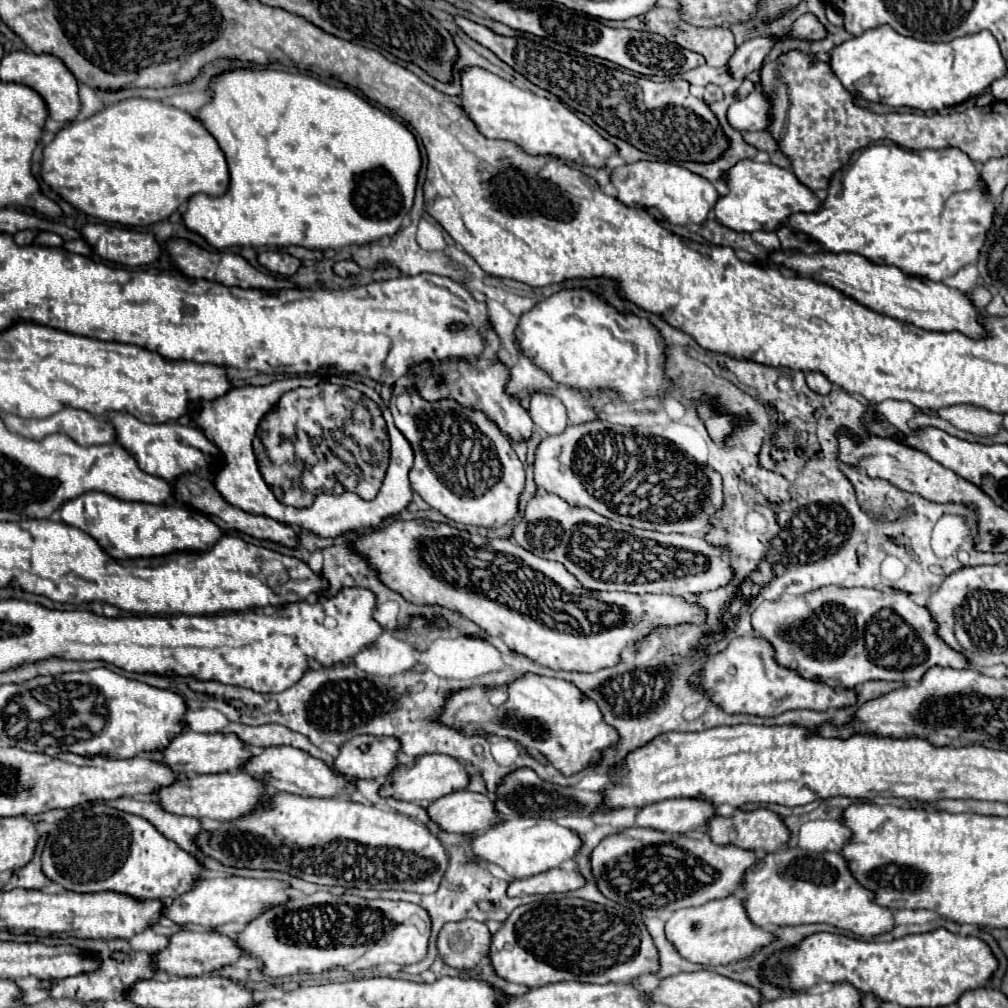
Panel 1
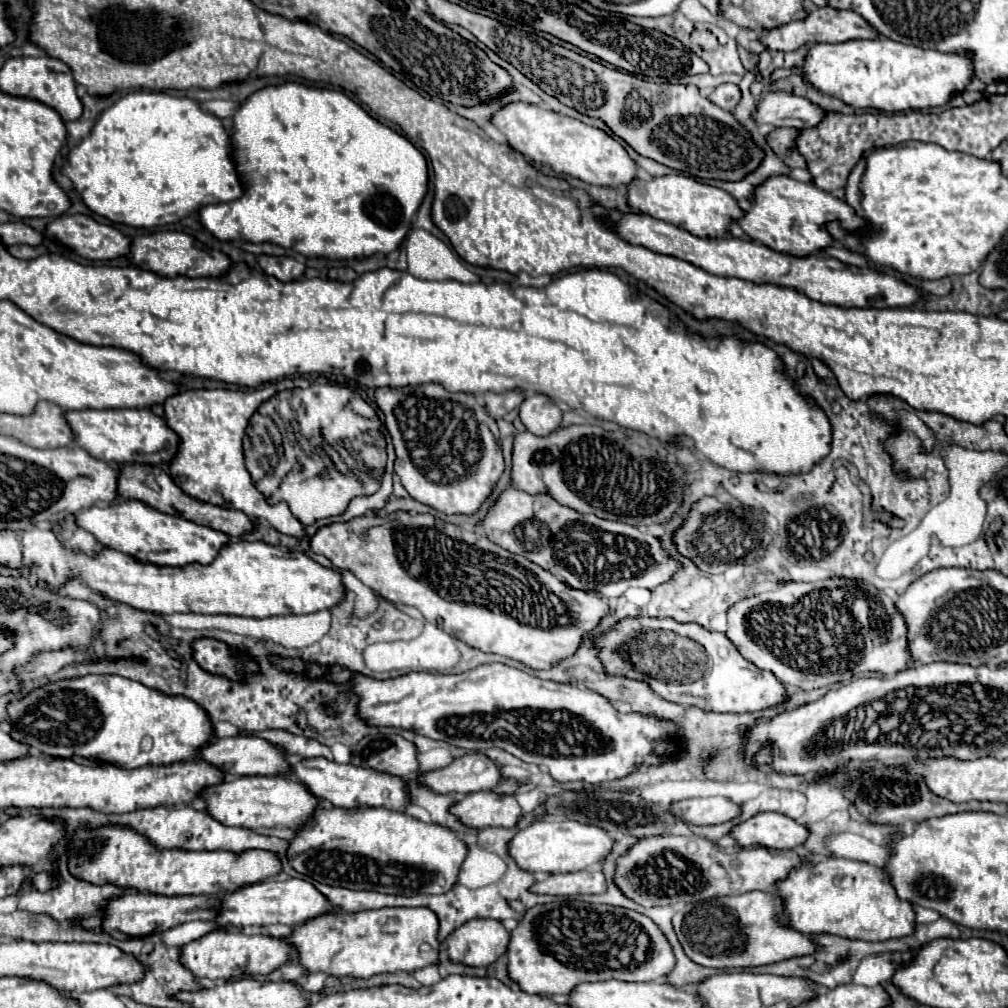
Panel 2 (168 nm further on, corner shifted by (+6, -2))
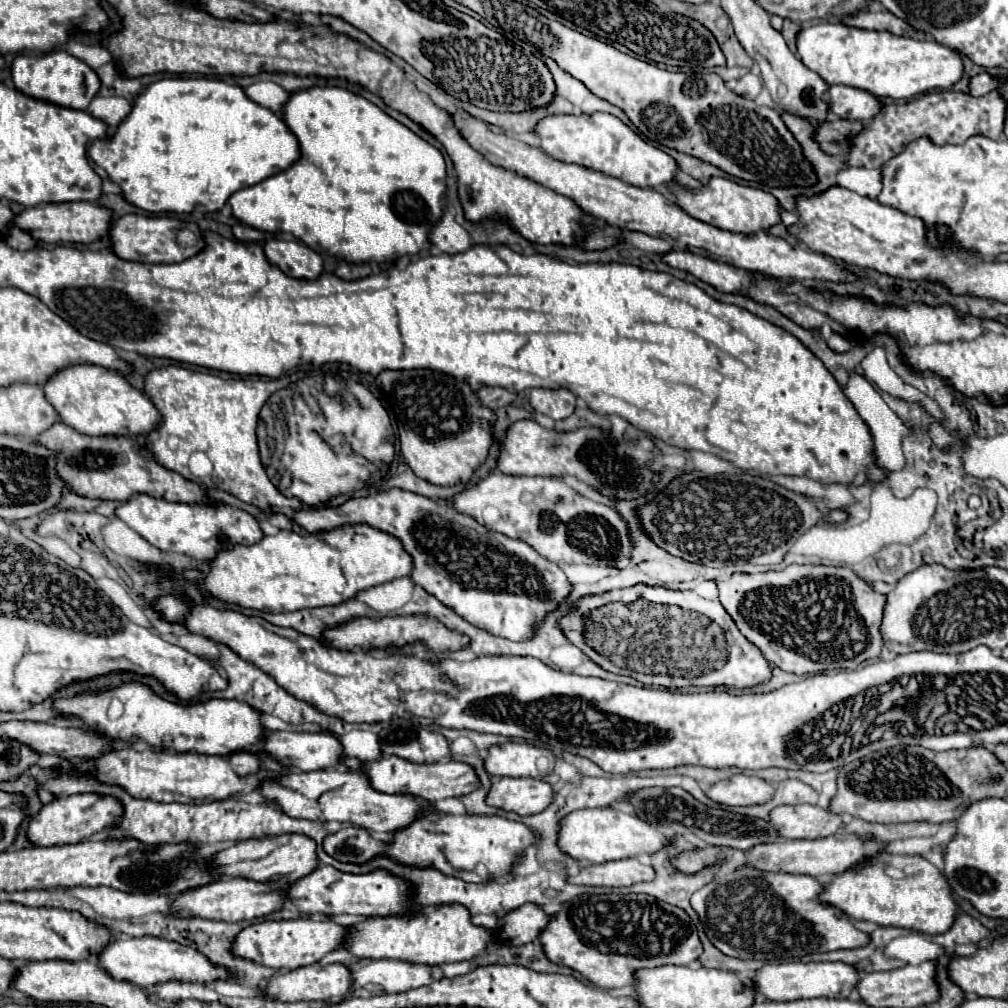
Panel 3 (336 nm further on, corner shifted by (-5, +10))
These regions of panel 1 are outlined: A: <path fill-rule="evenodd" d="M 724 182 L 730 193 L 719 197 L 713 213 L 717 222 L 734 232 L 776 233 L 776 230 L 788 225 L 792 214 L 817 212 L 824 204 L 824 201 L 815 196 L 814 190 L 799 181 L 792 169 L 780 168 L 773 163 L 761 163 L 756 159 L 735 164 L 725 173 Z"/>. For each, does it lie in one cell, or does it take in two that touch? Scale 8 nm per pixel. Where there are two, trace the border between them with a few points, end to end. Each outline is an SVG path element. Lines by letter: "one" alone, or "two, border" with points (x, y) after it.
A: one

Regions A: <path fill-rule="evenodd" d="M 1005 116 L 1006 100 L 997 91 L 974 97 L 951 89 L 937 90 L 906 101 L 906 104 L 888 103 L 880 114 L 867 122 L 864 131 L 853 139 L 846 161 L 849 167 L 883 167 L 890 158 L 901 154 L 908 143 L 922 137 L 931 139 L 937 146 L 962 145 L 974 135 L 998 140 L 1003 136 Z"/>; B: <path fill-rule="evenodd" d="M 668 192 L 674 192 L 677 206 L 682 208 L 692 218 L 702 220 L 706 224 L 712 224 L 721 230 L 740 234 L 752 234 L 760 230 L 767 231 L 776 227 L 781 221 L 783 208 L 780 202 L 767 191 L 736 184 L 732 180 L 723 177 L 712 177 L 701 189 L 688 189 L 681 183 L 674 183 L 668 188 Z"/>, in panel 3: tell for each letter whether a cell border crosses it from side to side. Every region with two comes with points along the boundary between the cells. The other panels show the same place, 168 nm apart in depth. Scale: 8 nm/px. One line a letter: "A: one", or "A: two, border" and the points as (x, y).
A: one
B: one

